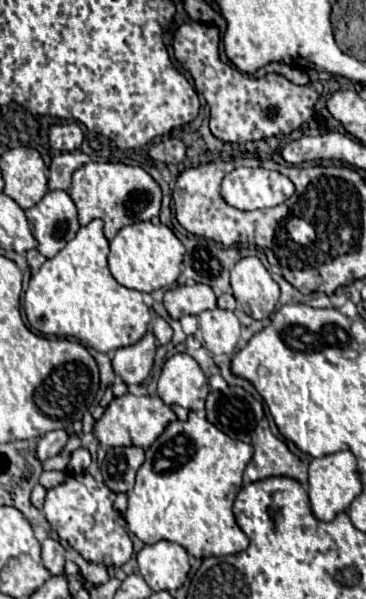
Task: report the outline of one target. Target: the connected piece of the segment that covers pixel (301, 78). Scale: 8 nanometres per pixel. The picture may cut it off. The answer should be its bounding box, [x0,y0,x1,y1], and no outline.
[254,62,310,84]

